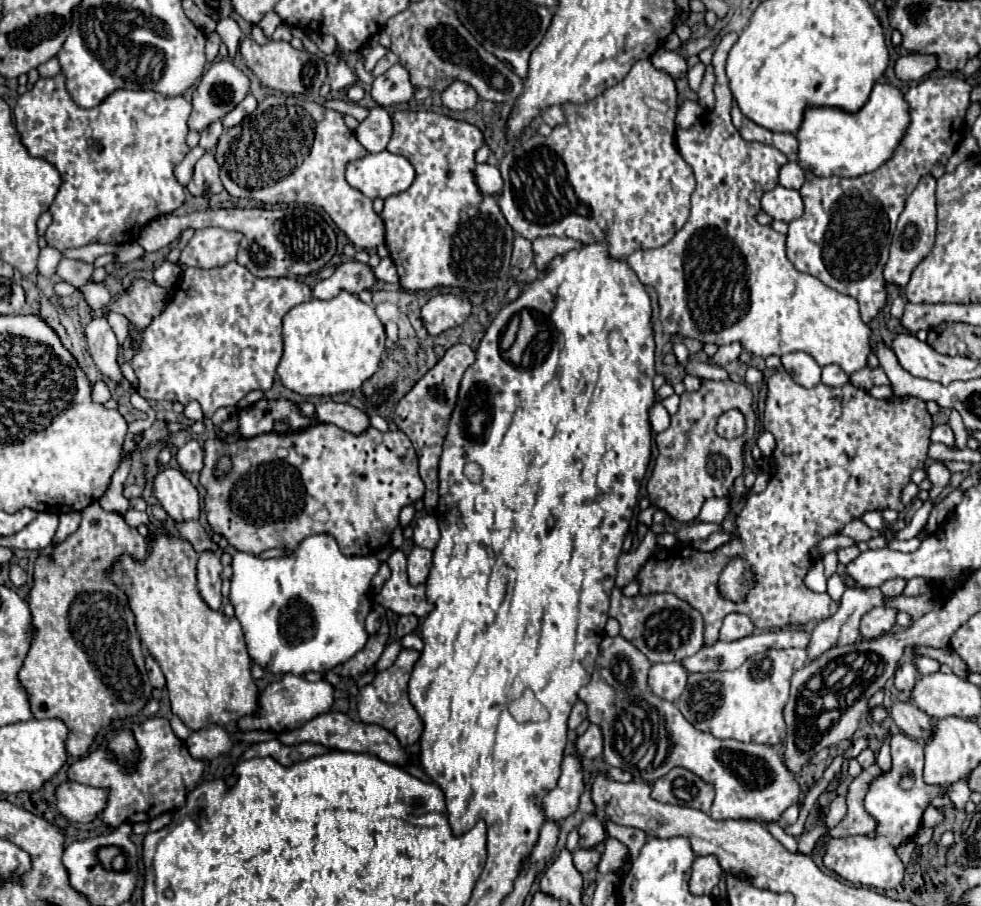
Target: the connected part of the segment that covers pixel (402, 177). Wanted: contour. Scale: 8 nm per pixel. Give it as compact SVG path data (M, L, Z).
M382 151L380 155L368 153L364 159L356 159L356 161L348 163L348 167L346 167L348 185L358 189L360 193L364 193L370 199L388 199L392 195L404 193L414 183L414 177L416 177L416 171L410 165L410 161L402 155L394 155L388 151Z

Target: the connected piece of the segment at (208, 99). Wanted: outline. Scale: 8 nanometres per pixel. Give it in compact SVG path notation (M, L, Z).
M230 61L212 63L212 67L204 73L202 81L198 83L198 87L192 93L192 113L188 119L188 127L194 131L202 131L212 121L222 119L228 111L232 111L246 97L248 91L250 91L248 77L240 69L236 69Z

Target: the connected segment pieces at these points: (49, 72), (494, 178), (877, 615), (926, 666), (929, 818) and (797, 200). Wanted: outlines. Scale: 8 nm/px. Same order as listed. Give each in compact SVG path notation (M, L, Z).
M52 57L48 63L40 65L40 67L38 67L38 71L40 71L40 75L44 75L44 77L52 77L52 75L58 75L58 73L62 71L62 67L60 67L58 59L56 59L56 57Z
M484 163L476 167L476 183L484 195L498 195L502 189L502 177L496 165Z
M872 607L862 623L860 623L860 633L864 639L876 639L884 633L888 633L894 625L894 615L896 611L894 609L886 609L886 607Z
M916 657L914 661L916 661L916 667L918 667L920 675L928 675L930 673L936 673L936 671L940 669L938 661L934 661L934 659L928 659L928 657Z
M928 807L924 811L924 819L922 819L922 826L933 828L940 824L942 817L940 817L940 809L936 807Z
M776 187L762 197L762 209L772 217L780 221L794 221L804 213L804 203L802 197L796 189L786 189L786 187Z

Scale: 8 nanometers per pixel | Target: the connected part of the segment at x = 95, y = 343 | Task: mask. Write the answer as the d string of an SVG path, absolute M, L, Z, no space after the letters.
M94 315L84 325L84 335L88 341L88 351L96 363L96 367L102 371L102 375L120 381L120 365L116 363L116 337L114 331L104 315Z

